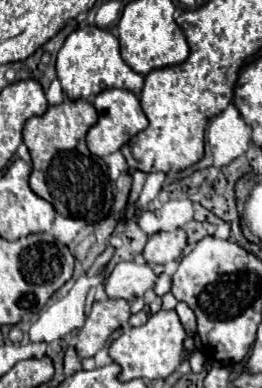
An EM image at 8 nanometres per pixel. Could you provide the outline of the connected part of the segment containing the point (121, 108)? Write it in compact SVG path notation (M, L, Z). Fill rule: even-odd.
M103 90L95 98L93 106L99 114L99 120L87 134L87 148L95 156L109 156L109 154L117 152L123 144L129 142L129 138L133 138L137 132L141 132L149 124L147 116L141 110L139 98L133 92L127 92L127 90Z

